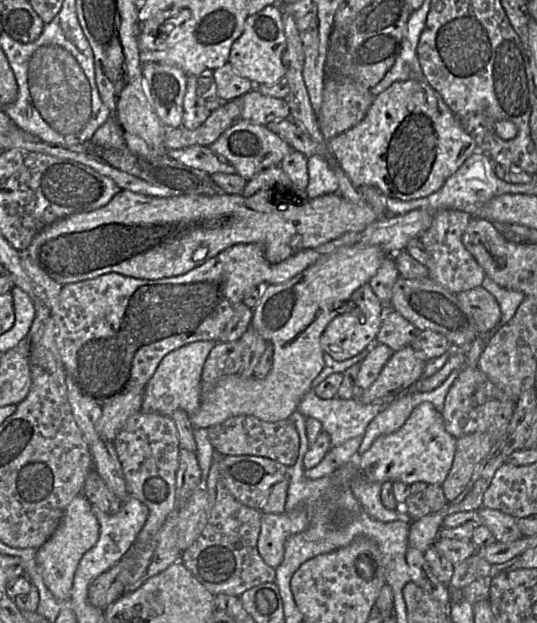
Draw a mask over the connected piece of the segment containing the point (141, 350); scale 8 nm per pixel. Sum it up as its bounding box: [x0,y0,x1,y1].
[45,243,272,408]

